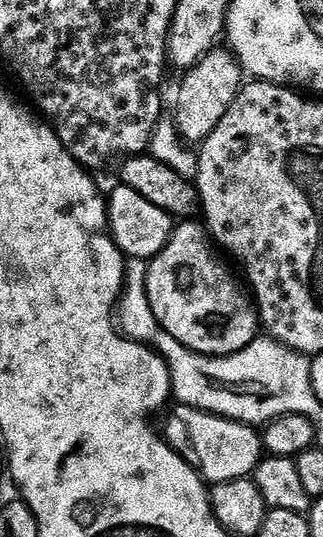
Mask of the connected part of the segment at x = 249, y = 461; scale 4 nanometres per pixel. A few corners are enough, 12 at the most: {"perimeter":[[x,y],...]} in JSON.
{"perimeter":[[176,405],[181,453],[203,481],[250,478],[254,425]]}

